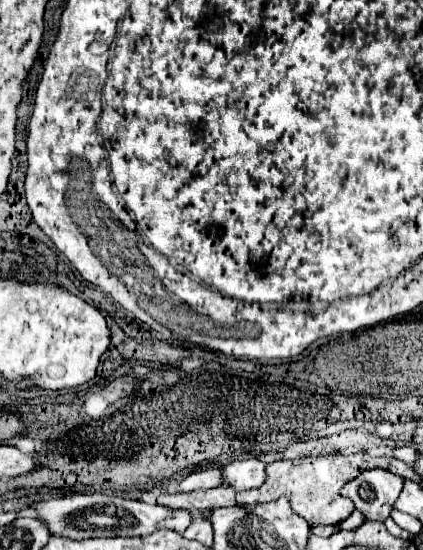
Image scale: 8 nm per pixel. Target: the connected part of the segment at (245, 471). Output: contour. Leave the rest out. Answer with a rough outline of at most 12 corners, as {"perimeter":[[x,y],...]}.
{"perimeter":[[232,462],[222,474],[234,490],[250,490],[266,480],[268,462]]}

